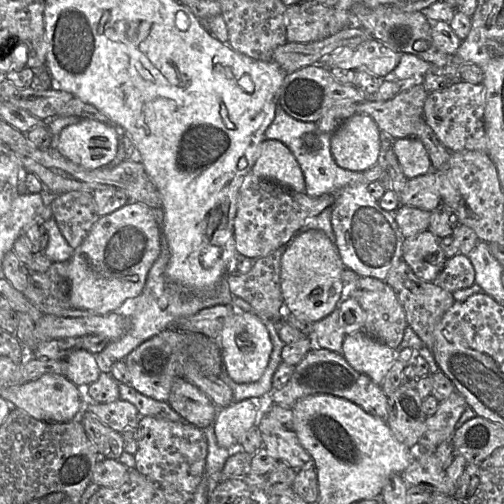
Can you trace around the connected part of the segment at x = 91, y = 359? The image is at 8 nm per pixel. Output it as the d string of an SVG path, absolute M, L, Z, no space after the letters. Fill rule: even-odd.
M85 349L73 351L66 359L66 377L76 386L85 389L96 382L101 375L98 356Z

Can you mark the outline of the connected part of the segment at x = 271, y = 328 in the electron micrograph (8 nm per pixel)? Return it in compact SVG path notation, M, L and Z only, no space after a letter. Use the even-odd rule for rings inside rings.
M261 318L269 332L273 349L269 363L261 376L261 378L253 383L239 384L234 382L223 369L220 376L232 390L234 402L243 400L266 400L269 394L273 391L272 378L278 366L282 362L281 353L286 345L280 338L277 332L277 322L272 319Z

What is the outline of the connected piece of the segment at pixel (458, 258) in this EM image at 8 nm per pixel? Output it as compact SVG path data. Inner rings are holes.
M458 253L447 259L433 283L450 293L471 287L475 283L473 264L468 256Z

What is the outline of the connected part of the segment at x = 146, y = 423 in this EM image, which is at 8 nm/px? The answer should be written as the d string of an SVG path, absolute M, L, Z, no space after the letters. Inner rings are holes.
M152 416L141 417L138 426L135 468L154 483L168 483L191 496L199 486L206 467L208 442L204 429L187 422L173 422Z

